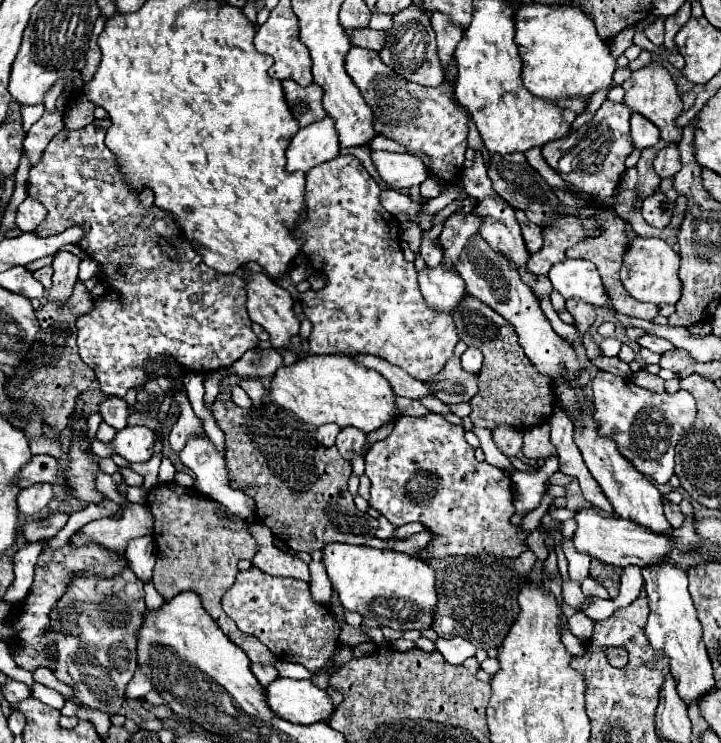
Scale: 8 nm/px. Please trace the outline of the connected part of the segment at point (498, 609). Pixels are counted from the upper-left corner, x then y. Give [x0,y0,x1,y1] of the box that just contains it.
[428,552,536,648]

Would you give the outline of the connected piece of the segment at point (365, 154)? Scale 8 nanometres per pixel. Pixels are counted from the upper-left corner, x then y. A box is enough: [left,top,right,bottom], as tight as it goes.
[340,146,396,190]

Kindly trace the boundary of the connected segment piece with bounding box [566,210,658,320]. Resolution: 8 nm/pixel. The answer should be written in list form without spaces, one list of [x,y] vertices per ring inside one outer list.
[[[596,210],[596,222],[600,222],[602,226],[602,234],[600,236],[592,236],[592,238],[584,238],[582,242],[578,242],[576,246],[572,246],[566,252],[566,258],[582,258],[582,260],[590,260],[596,264],[604,286],[608,288],[608,294],[612,298],[612,306],[616,310],[620,310],[622,314],[628,316],[636,316],[636,318],[644,318],[644,320],[654,320],[658,316],[658,306],[656,304],[644,304],[636,298],[632,298],[628,294],[628,290],[624,290],[622,282],[620,282],[620,268],[622,268],[622,258],[630,246],[630,238],[626,234],[626,222],[616,214],[616,210]]]

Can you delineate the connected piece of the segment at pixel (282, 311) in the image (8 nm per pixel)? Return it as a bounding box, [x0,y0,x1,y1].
[240,268,300,364]

